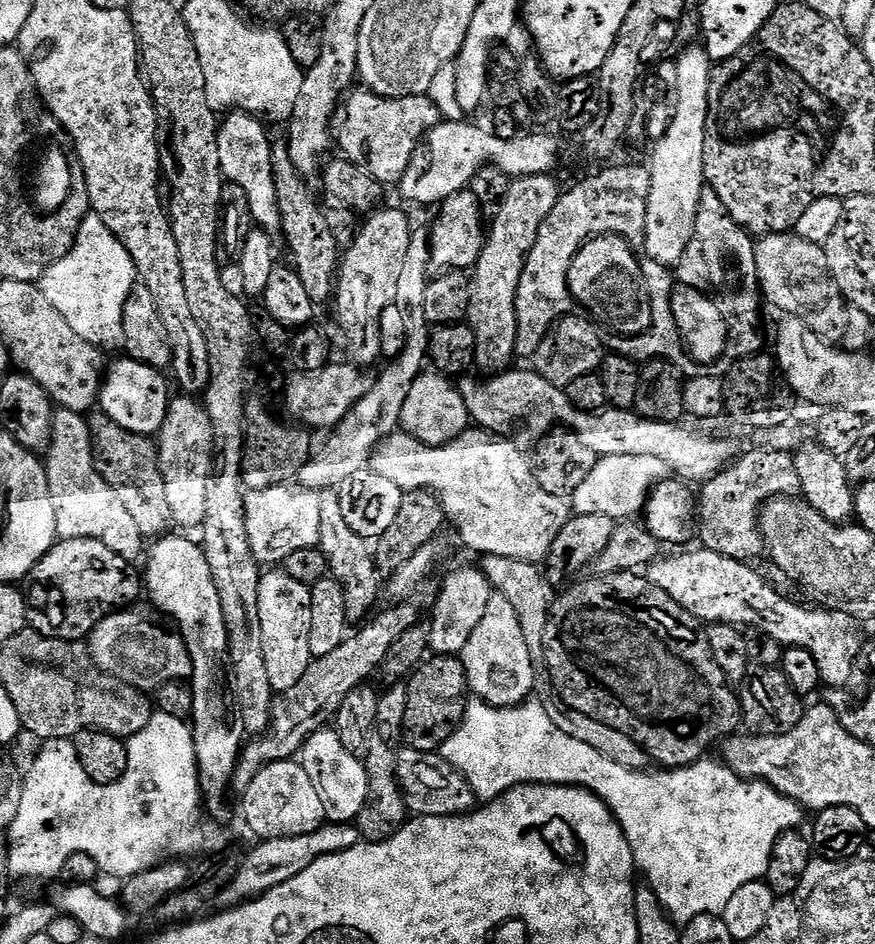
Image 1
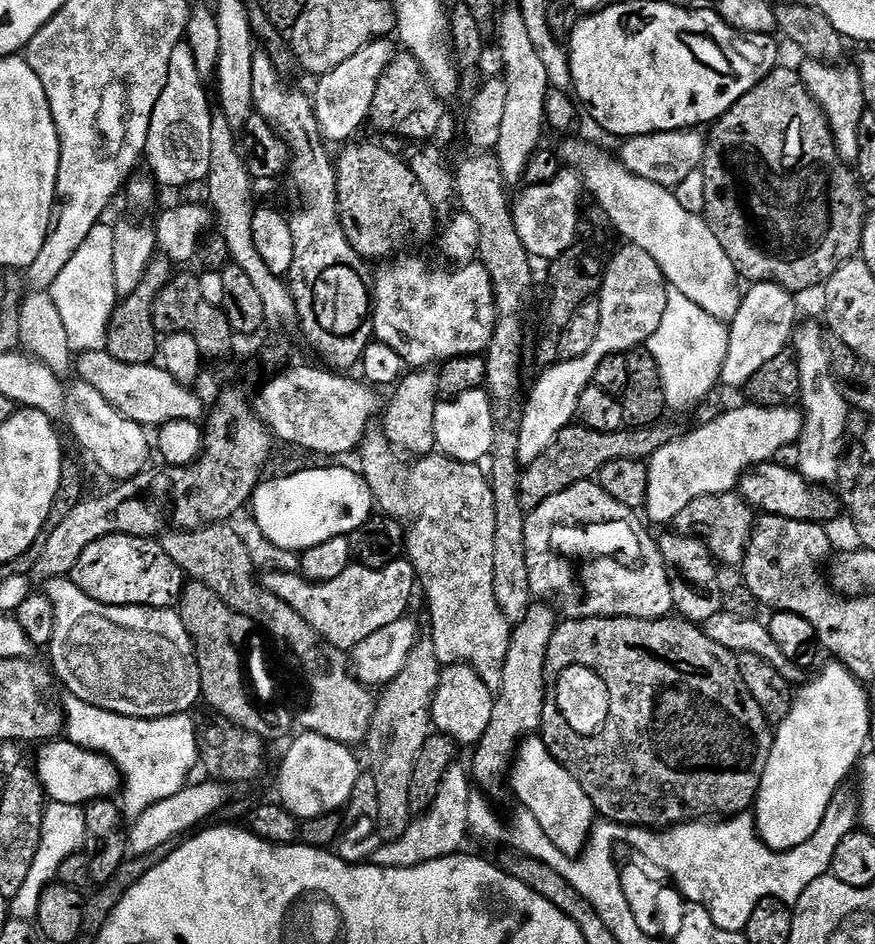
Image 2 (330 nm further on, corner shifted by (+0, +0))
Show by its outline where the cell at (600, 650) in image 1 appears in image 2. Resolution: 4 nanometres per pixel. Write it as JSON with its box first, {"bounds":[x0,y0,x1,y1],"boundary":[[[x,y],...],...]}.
{"bounds":[549,616,774,830],"boundary":[[[591,616],[581,620],[565,619],[563,622],[557,623],[554,638],[550,638],[549,673],[557,674],[574,665],[592,668],[606,682],[606,687],[610,692],[608,718],[599,734],[593,737],[591,747],[598,754],[604,755],[604,758],[585,767],[586,770],[581,771],[578,779],[583,789],[586,790],[586,794],[592,799],[592,804],[596,807],[597,813],[605,821],[612,821],[619,826],[629,828],[640,826],[651,830],[665,830],[687,821],[703,821],[705,818],[729,818],[740,813],[747,813],[755,805],[760,783],[763,780],[763,772],[766,770],[767,762],[770,761],[774,728],[764,716],[758,702],[754,702],[746,682],[742,682],[737,653],[726,650],[726,646],[718,646],[718,642],[714,642],[714,638],[707,636],[703,627],[691,619],[672,619],[639,620],[633,616]]]}

